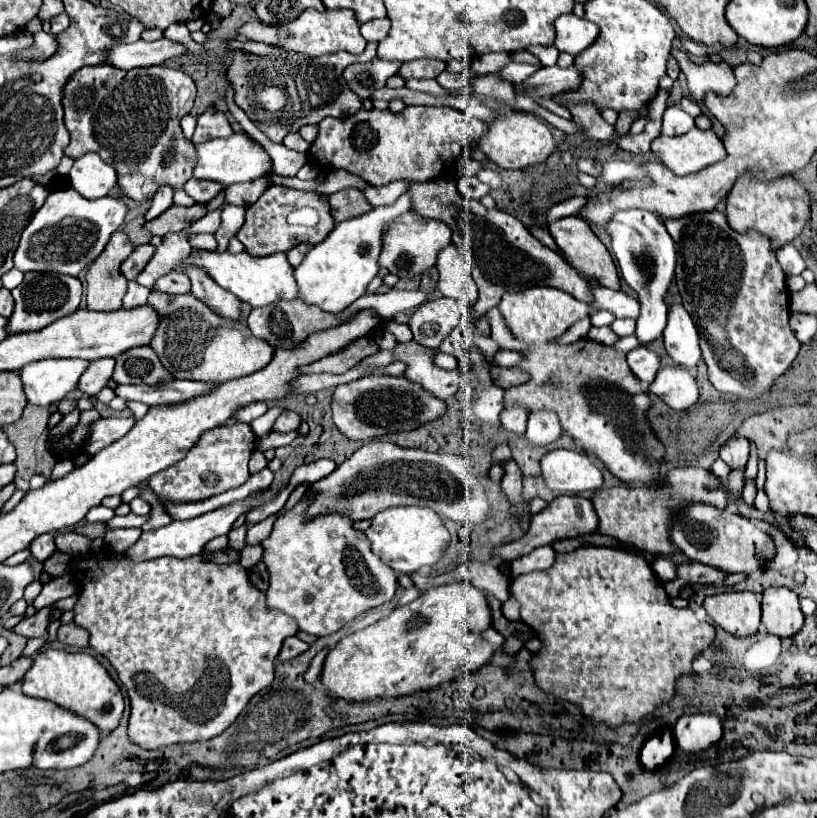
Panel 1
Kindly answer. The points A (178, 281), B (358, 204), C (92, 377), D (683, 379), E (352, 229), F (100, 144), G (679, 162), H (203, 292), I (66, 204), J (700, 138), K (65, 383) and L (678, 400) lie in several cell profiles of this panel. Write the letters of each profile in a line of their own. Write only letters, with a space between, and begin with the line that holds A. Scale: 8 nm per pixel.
A
B
C
D L
E
F
G J
H
I
K

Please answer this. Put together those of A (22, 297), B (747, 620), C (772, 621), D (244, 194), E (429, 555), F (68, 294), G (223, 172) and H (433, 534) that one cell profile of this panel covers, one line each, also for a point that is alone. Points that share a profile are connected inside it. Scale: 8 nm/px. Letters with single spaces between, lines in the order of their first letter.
A F
B
C
D
E H
G

